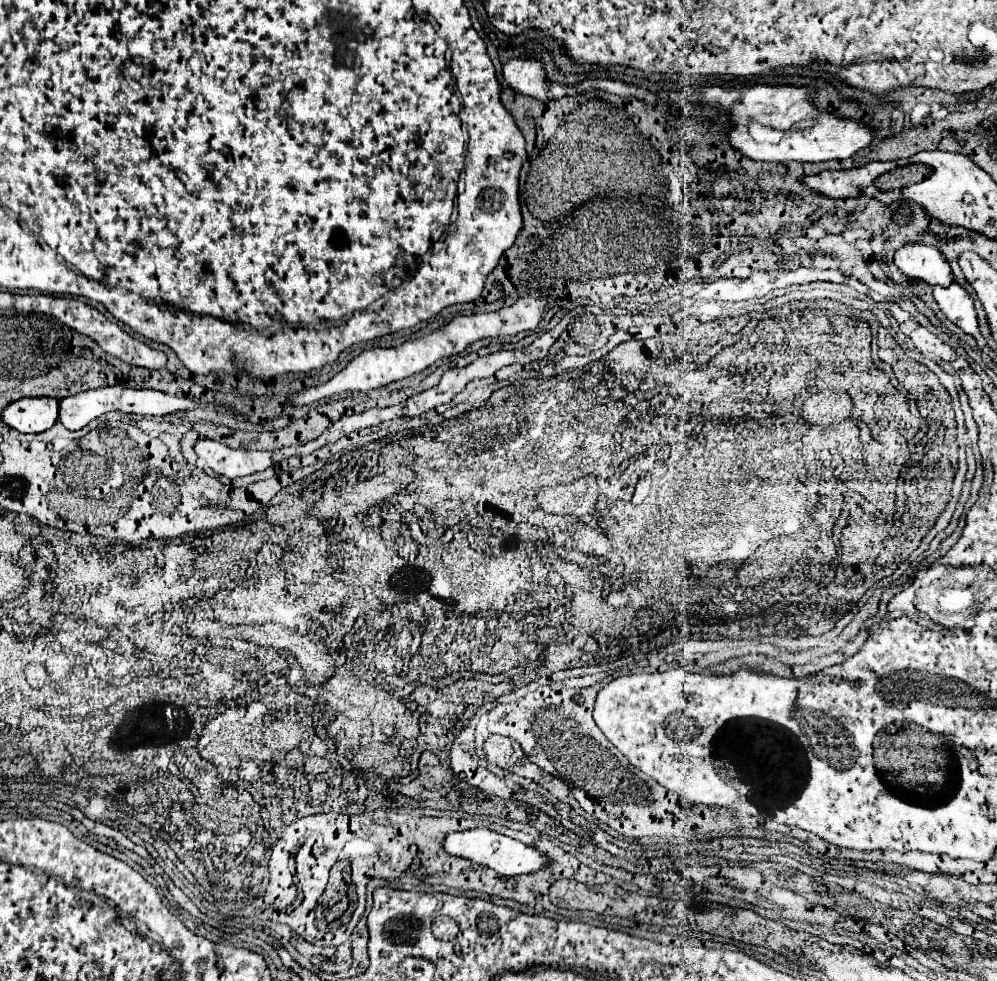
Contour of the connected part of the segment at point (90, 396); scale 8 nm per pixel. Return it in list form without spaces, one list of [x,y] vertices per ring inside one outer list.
[[[115,385],[115,387],[103,387],[103,389],[83,391],[83,393],[77,393],[73,397],[61,399],[59,401],[59,423],[63,423],[69,431],[79,431],[89,421],[93,421],[93,419],[97,419],[97,417],[101,417],[103,413],[109,413],[109,411],[141,413],[141,415],[149,415],[149,417],[161,417],[161,415],[167,415],[167,413],[193,409],[197,405],[199,403],[195,403],[191,399],[167,395],[167,393],[153,391],[153,389],[129,389],[129,387],[123,387],[123,385]]]

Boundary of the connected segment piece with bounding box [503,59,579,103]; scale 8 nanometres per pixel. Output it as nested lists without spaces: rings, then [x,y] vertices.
[[[511,59],[503,67],[503,79],[505,83],[527,97],[535,97],[539,101],[551,101],[551,99],[561,99],[567,95],[575,95],[579,85],[567,87],[567,85],[557,85],[549,83],[545,79],[543,65],[535,59]]]

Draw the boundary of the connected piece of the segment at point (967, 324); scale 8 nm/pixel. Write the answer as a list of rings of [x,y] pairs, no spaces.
[[[955,283],[949,287],[933,287],[933,297],[949,321],[959,325],[965,333],[981,333],[973,299],[963,287]]]

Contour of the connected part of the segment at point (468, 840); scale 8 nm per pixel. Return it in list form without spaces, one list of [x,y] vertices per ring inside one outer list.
[[[467,829],[467,831],[449,833],[443,839],[443,851],[447,851],[453,857],[461,857],[461,859],[469,859],[473,863],[485,865],[485,867],[497,871],[499,875],[507,875],[507,877],[533,873],[533,871],[539,871],[541,867],[547,865],[547,857],[541,855],[537,849],[527,847],[511,837],[505,837],[505,835],[489,831],[489,829]]]

